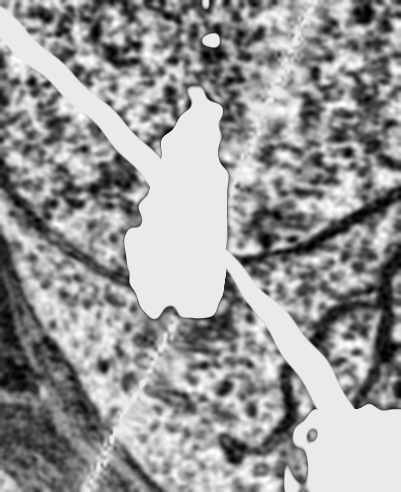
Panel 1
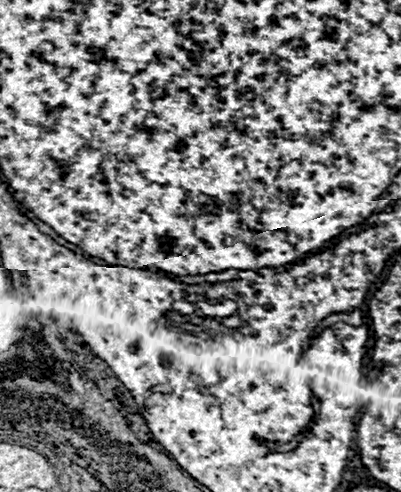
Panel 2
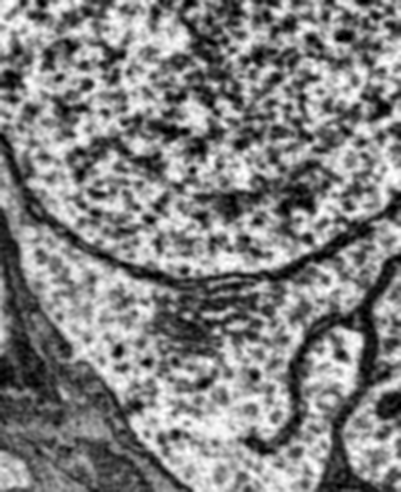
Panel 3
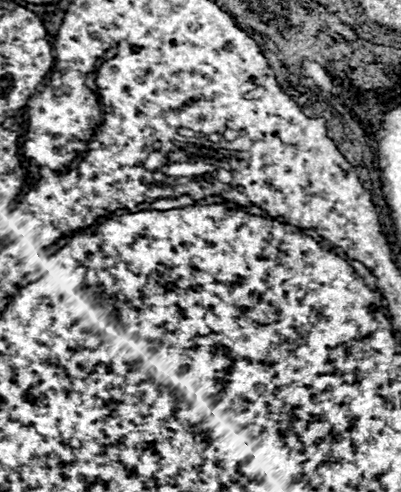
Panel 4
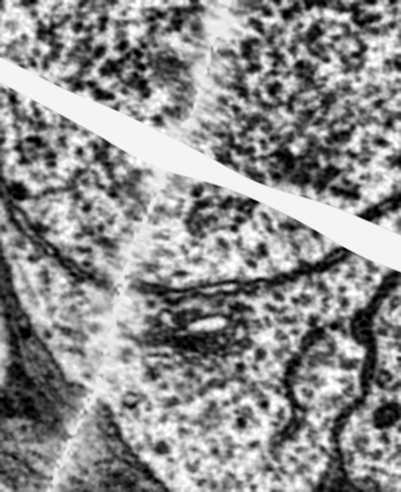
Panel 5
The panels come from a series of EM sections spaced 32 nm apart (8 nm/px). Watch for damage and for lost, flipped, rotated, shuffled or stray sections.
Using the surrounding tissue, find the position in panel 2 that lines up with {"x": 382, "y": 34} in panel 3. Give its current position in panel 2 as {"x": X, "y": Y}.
{"x": 365, "y": 34}

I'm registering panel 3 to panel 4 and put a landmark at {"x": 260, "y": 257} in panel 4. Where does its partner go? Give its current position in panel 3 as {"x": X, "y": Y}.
{"x": 136, "y": 227}

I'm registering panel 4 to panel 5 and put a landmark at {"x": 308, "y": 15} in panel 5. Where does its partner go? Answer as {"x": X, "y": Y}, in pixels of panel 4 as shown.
{"x": 111, "y": 470}

